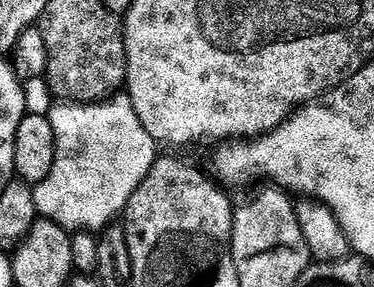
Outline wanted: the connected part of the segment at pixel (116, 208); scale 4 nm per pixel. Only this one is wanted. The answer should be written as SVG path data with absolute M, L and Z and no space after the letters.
M126 94L104 104L62 102L51 109L49 117L56 134L56 162L52 162L52 174L34 188L38 215L74 234L101 233L125 213L132 194L136 194L140 182L150 173L156 159L156 142L144 130L140 118L136 118L136 110Z

